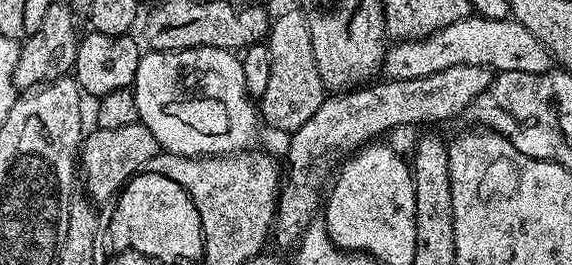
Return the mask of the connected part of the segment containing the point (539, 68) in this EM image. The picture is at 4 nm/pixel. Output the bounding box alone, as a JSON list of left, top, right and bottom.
[382,16,553,80]

